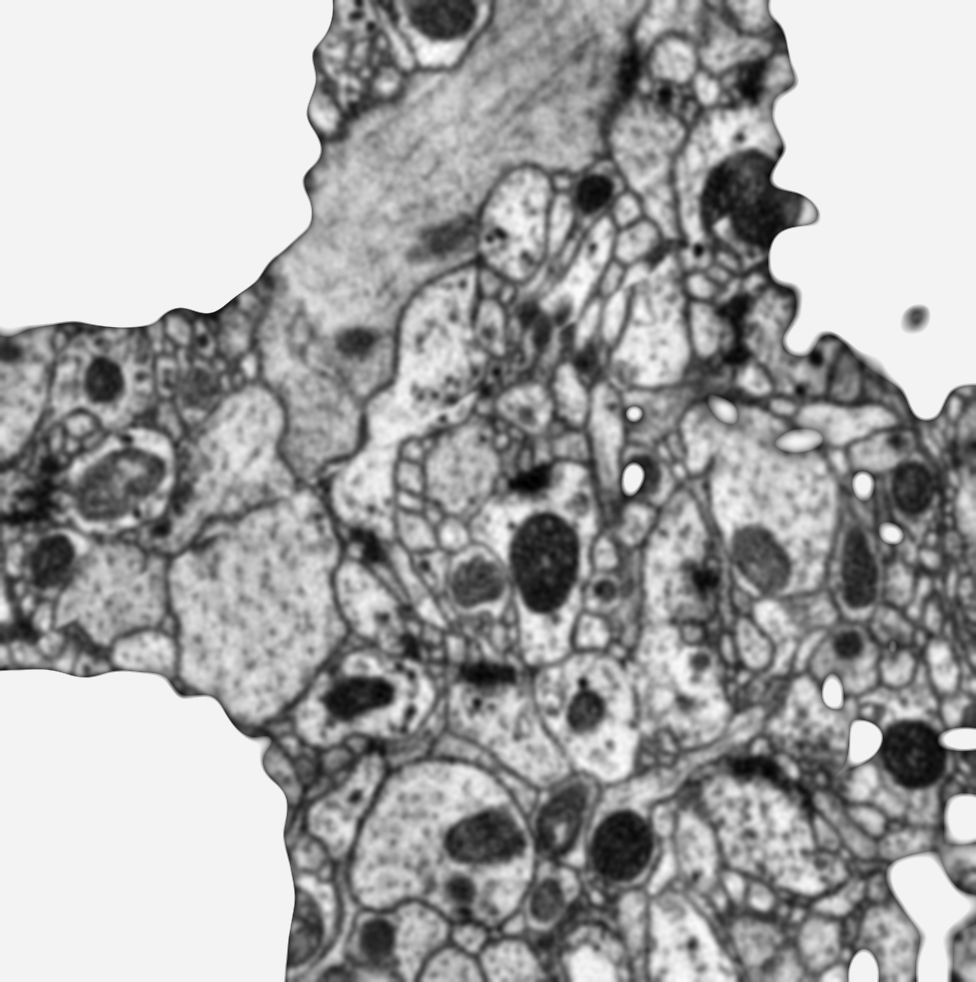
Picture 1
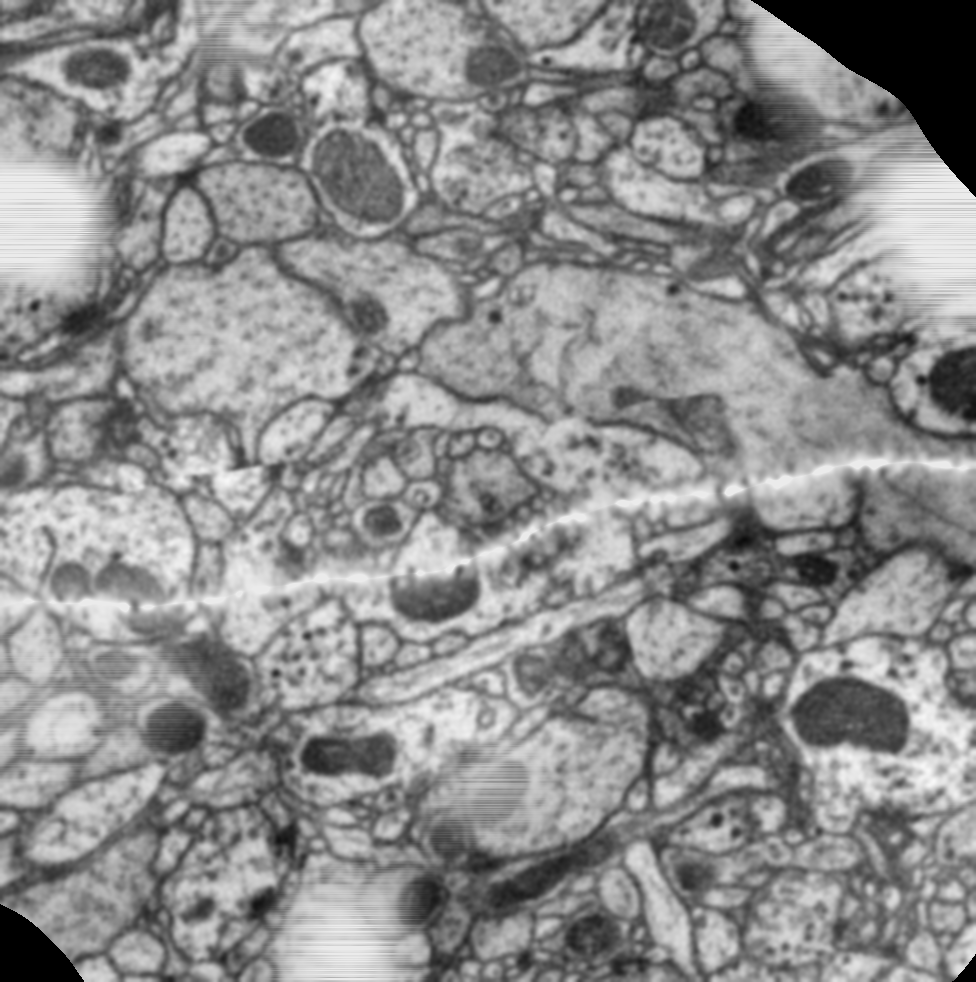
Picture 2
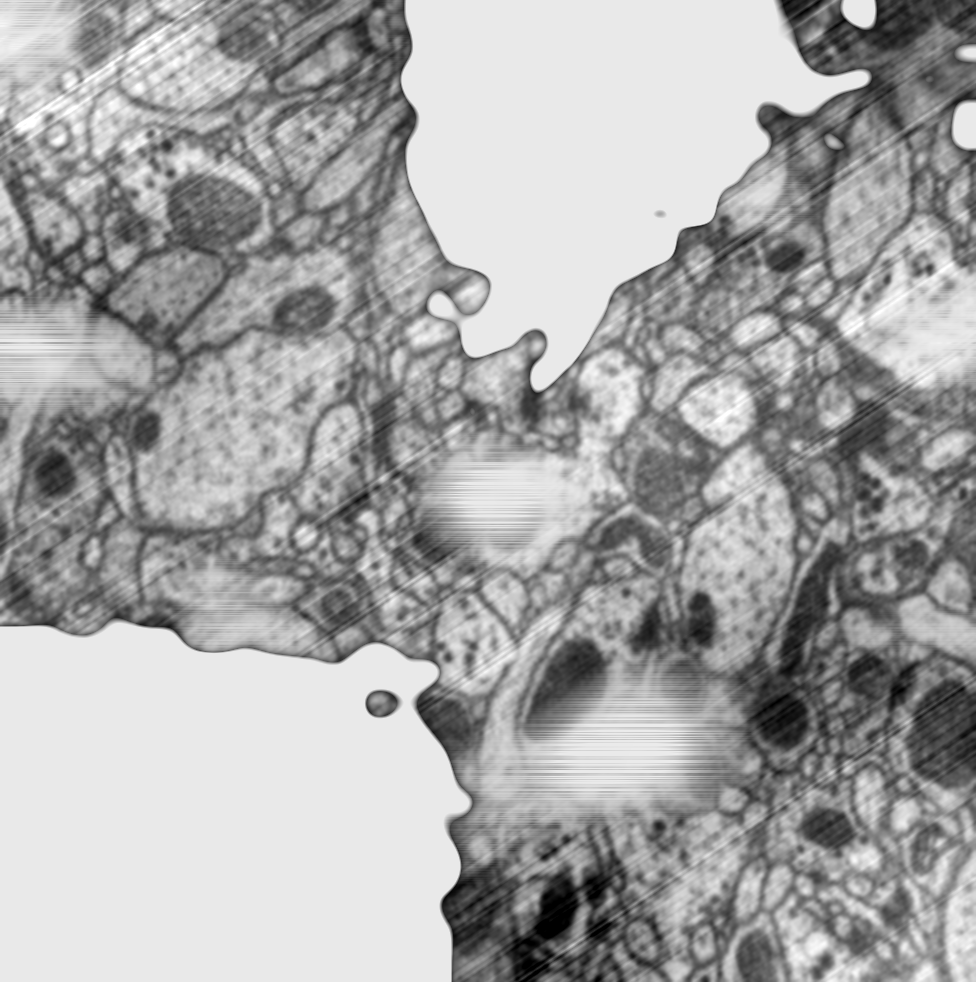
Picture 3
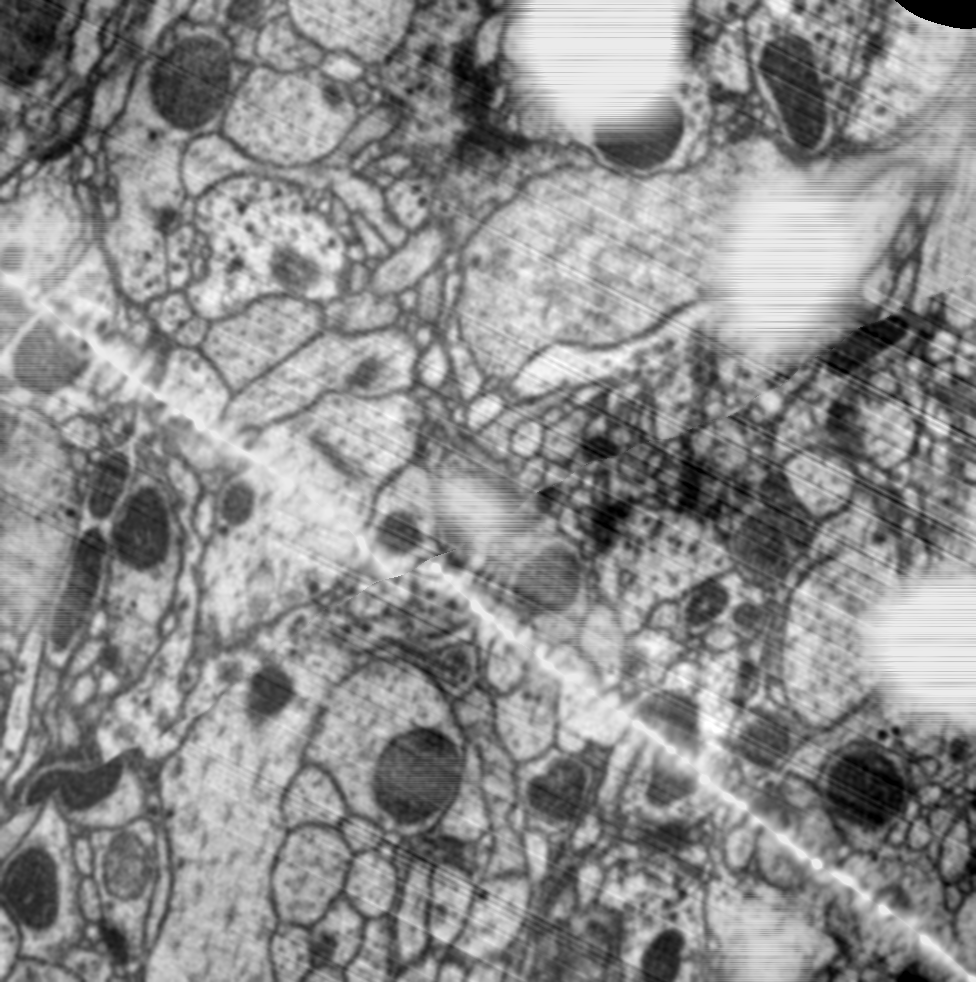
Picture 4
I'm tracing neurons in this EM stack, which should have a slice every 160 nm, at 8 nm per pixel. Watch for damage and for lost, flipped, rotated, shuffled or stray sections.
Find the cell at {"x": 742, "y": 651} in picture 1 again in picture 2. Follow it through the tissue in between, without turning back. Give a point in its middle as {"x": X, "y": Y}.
{"x": 389, "y": 827}

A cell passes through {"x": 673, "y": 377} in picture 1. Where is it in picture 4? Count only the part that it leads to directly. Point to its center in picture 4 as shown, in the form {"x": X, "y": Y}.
{"x": 822, "y": 481}

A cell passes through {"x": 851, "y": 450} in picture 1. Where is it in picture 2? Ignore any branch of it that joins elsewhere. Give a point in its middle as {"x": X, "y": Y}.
{"x": 620, "y": 896}

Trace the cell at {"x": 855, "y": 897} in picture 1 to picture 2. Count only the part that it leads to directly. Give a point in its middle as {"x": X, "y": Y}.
{"x": 214, "y": 975}

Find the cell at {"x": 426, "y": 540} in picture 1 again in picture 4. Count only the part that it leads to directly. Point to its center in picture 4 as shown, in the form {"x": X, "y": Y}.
{"x": 496, "y": 439}

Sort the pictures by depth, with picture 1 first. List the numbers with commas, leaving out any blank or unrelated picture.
1, 2, 3, 4

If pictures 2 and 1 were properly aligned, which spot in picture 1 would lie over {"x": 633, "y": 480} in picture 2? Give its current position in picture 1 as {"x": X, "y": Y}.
{"x": 456, "y": 335}

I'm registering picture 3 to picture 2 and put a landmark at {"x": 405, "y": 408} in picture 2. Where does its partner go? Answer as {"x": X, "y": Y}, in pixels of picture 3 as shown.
{"x": 415, "y": 353}

